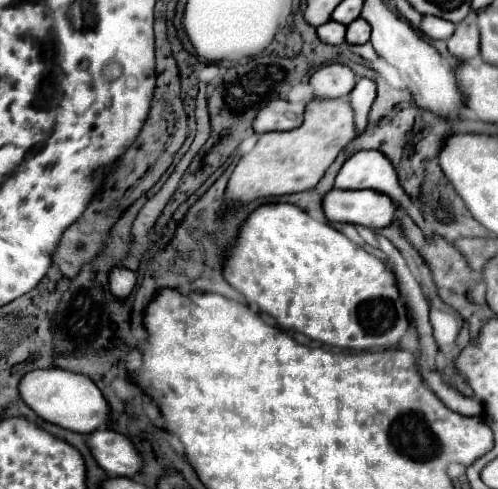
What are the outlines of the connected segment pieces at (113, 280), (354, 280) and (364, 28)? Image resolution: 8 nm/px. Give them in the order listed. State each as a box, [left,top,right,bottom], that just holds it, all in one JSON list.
[[109,267,137,301],[225,203,411,351],[347,17,371,43]]

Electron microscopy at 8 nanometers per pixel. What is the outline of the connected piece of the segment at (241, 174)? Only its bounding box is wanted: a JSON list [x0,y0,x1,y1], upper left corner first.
[225,99,355,205]

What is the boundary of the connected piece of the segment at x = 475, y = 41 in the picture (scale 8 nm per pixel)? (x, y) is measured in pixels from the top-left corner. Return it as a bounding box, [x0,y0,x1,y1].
[447,11,479,61]

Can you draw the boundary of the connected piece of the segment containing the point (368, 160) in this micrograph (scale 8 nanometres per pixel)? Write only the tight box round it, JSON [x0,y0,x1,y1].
[337,149,409,203]

